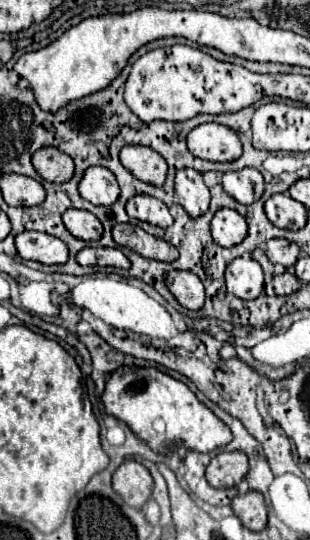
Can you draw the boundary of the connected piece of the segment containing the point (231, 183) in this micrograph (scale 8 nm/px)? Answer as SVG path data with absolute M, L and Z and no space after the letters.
M242 168L222 176L222 188L240 204L256 202L264 192L264 178L256 168Z

